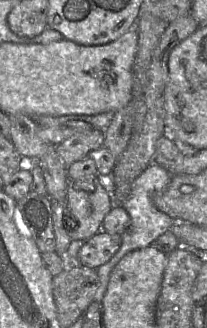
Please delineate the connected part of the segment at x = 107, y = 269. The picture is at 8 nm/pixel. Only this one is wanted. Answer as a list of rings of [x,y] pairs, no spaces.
[[[152,162],[147,168],[133,181],[129,197],[123,202],[122,207],[128,212],[131,224],[121,234],[122,242],[117,253],[104,265],[99,266],[97,270],[99,278],[99,287],[97,299],[101,301],[106,290],[110,274],[120,259],[127,253],[151,246],[161,235],[170,231],[175,220],[167,214],[161,212],[153,203],[153,195],[165,190],[171,182],[172,175],[159,164]]]

